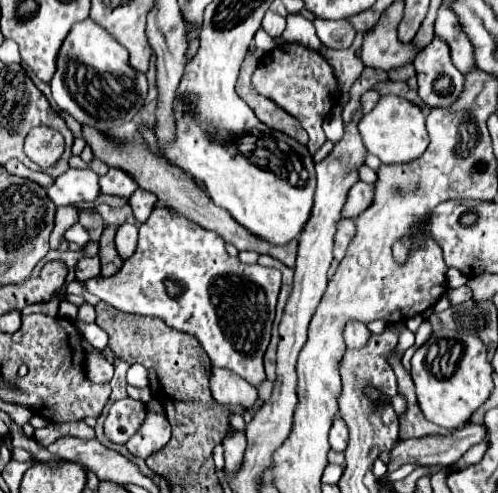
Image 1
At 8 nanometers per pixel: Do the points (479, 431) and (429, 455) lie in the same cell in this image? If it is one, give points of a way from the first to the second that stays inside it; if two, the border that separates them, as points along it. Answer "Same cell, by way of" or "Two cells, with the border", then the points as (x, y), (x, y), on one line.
Same cell, by way of (457, 436)

